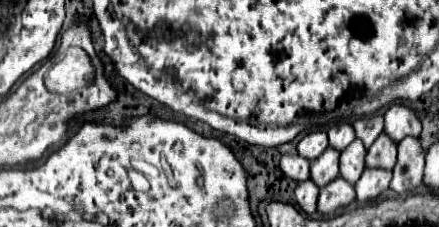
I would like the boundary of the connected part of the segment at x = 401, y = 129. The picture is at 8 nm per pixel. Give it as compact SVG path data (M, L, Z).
M400 103L390 105L390 109L384 113L384 131L394 139L402 141L408 135L418 137L422 131L422 123L416 117L416 113Z

